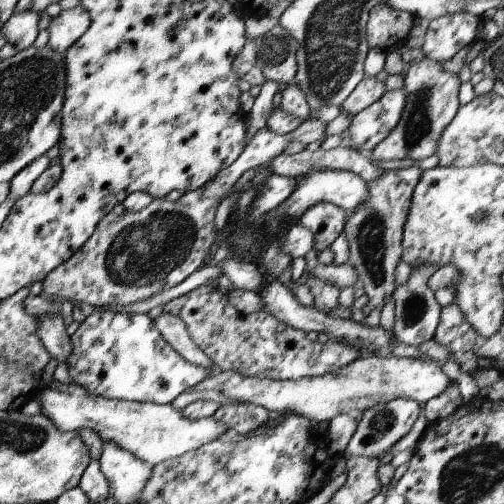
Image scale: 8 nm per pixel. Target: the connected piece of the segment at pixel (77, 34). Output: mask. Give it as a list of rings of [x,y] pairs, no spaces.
[[[75,6],[71,10],[61,10],[49,22],[47,46],[51,46],[51,50],[55,52],[67,52],[67,48],[73,46],[73,42],[77,42],[85,34],[89,24],[91,18],[87,10],[83,10],[81,6]]]

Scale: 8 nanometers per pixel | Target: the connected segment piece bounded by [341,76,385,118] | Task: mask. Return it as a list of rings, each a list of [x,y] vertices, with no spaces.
[[[363,78],[363,82],[359,82],[351,94],[345,98],[345,102],[341,104],[343,114],[347,114],[349,118],[359,114],[361,110],[365,110],[367,106],[371,106],[375,100],[379,100],[385,94],[385,82],[377,82],[377,78]]]

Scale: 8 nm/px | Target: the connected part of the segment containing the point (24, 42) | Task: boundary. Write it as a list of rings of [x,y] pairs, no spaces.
[[[25,10],[25,12],[13,12],[11,18],[3,24],[1,34],[5,38],[5,44],[11,44],[17,52],[33,46],[33,42],[37,40],[39,34],[39,16],[41,12],[33,12],[33,10]]]

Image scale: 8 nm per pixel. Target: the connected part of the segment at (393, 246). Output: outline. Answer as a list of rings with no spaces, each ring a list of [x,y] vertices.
[[[417,166],[385,170],[375,180],[367,182],[367,200],[361,202],[351,218],[347,218],[343,236],[349,248],[349,262],[357,274],[357,284],[363,288],[367,296],[367,304],[361,310],[365,318],[371,310],[383,308],[389,298],[393,298],[393,290],[397,288],[393,282],[395,266],[403,256],[403,224],[407,218],[407,210],[411,206],[413,188],[417,186],[423,170]]]

